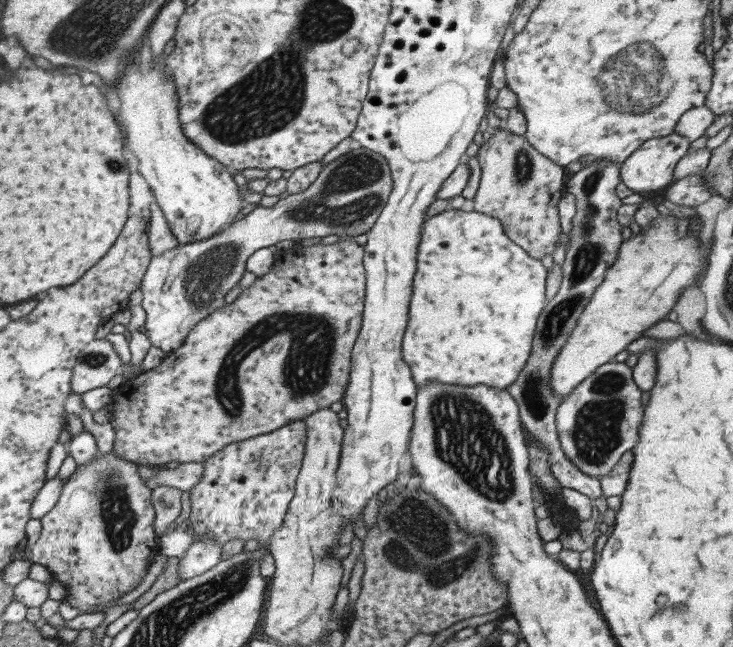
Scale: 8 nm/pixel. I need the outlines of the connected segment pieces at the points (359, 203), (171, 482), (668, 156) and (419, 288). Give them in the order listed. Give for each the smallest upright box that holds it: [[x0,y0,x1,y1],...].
[[140,148,393,354],[146,461,203,491],[620,133,690,194],[401,208,547,390]]

